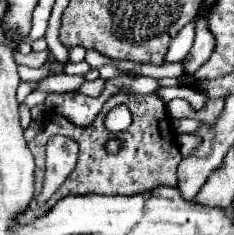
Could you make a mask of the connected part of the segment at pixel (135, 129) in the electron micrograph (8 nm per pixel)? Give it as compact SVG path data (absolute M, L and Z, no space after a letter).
M155 93L151 95L115 95L111 97L111 109L119 103L129 105L133 113L133 123L129 129L117 137L123 145L117 153L107 153L105 145L109 141L109 133L103 131L103 117L107 109L103 109L95 121L89 127L79 127L71 123L69 119L61 117L59 113L53 113L51 109L45 113L43 131L39 137L35 137L29 143L29 149L35 157L35 193L41 191L41 163L45 163L45 145L49 137L53 135L65 135L71 137L79 145L79 157L73 173L65 179L65 183L55 191L55 195L47 201L47 209L51 209L61 197L67 195L87 195L87 193L99 193L99 195L137 195L143 191L153 189L155 185L171 185L177 187L177 165L181 161L181 153L175 143L175 135L169 123L167 107L161 97Z

